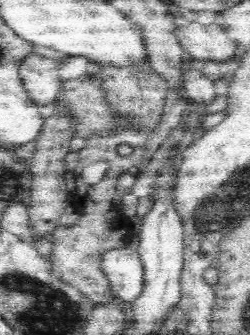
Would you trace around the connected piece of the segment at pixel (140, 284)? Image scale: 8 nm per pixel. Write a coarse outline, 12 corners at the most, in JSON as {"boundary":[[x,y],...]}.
{"boundary":[[129,246],[102,254],[116,298],[134,302],[144,290],[140,255]]}

